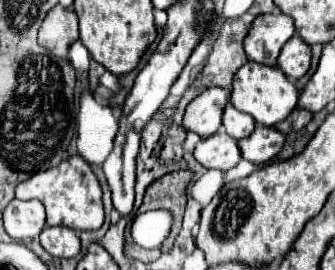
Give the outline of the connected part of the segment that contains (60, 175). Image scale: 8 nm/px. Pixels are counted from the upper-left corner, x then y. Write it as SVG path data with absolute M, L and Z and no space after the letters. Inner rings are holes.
M72 155L58 167L40 171L30 179L22 181L16 187L16 197L42 201L46 207L48 225L64 225L74 231L88 231L88 229L100 229L100 225L104 223L100 183L90 165L80 155Z

